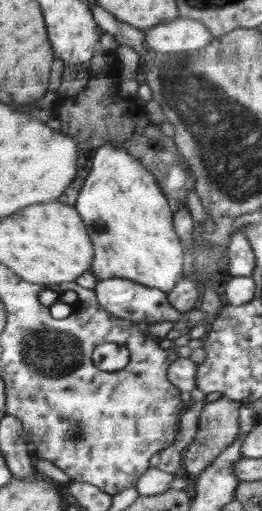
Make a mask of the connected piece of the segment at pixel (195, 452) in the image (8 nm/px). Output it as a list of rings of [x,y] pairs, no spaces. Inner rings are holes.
[[[221,397],[203,407],[199,417],[197,433],[191,444],[185,449],[181,459],[182,474],[185,476],[200,475],[237,439],[239,436],[239,421],[237,419],[239,419],[239,407],[241,405],[240,401]]]

